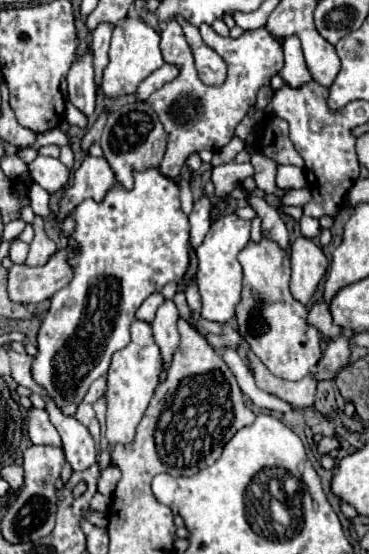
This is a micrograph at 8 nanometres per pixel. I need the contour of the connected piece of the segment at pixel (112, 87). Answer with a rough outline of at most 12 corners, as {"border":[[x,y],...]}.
{"border":[[139,18],[113,30],[105,98],[135,94],[163,66],[159,34]]}

